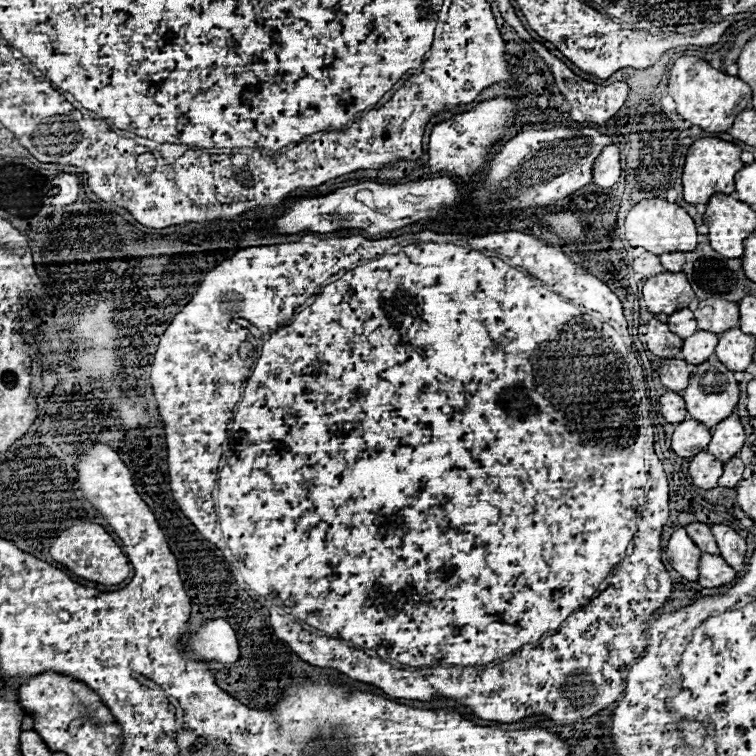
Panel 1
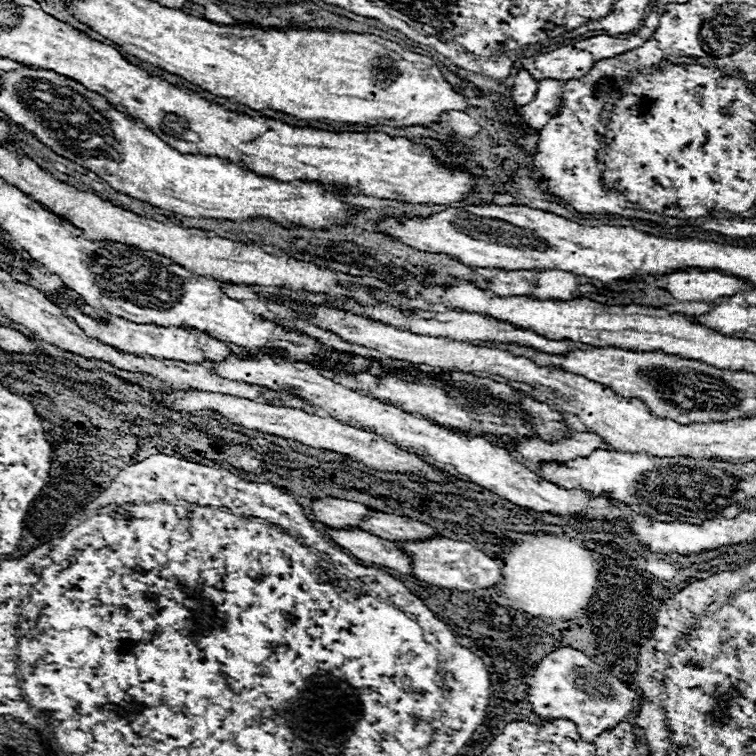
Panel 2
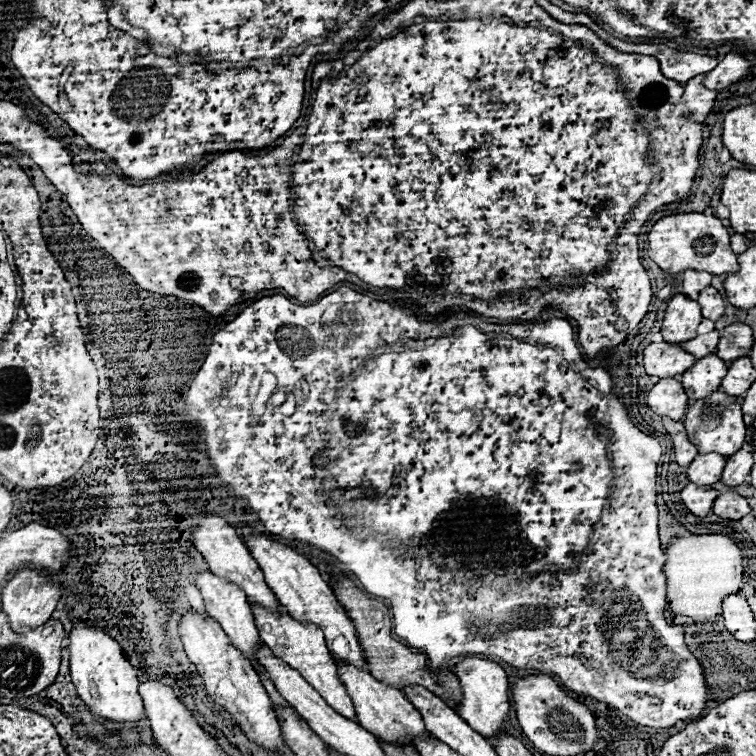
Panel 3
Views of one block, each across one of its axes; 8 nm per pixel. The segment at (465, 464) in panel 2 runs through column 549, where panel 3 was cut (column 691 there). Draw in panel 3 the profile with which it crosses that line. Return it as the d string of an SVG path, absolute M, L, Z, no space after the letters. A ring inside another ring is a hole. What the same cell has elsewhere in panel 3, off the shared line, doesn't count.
M688 482L684 486L684 490L680 492L682 496L682 502L686 504L686 508L694 514L694 516L700 516L704 518L710 510L712 510L712 504L714 500L718 498L718 490L710 488L710 486L696 486L692 482Z

